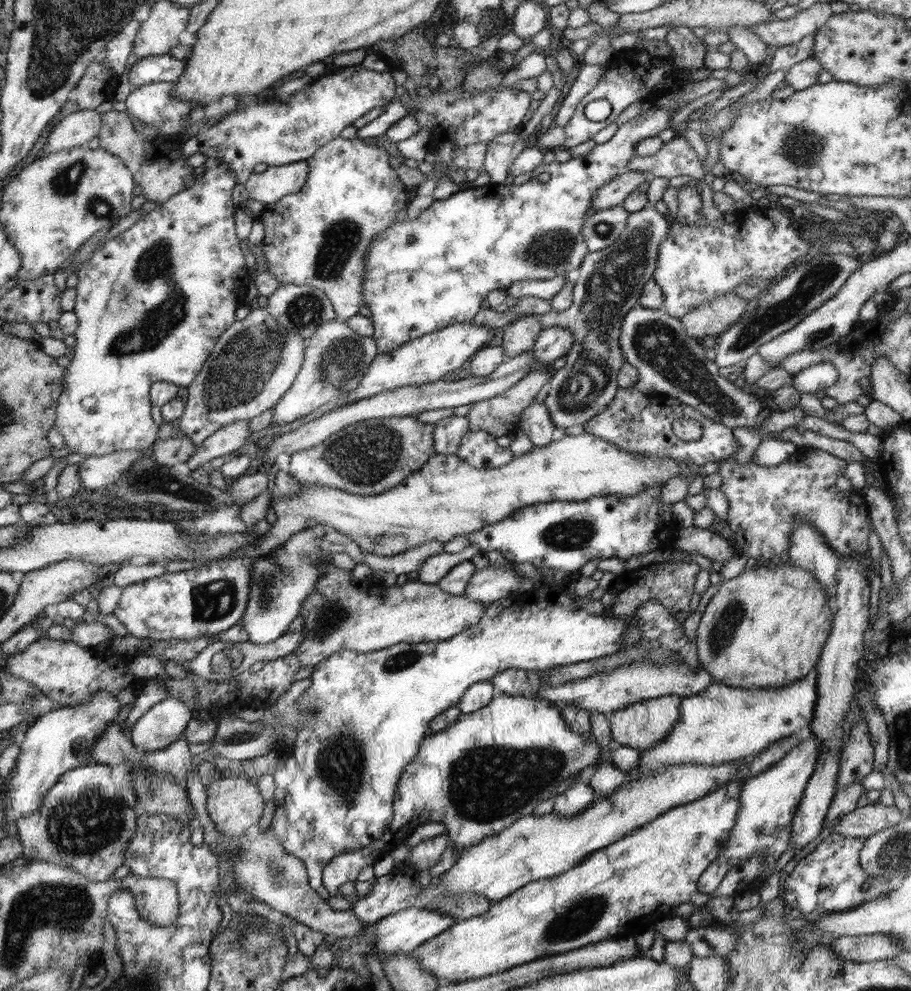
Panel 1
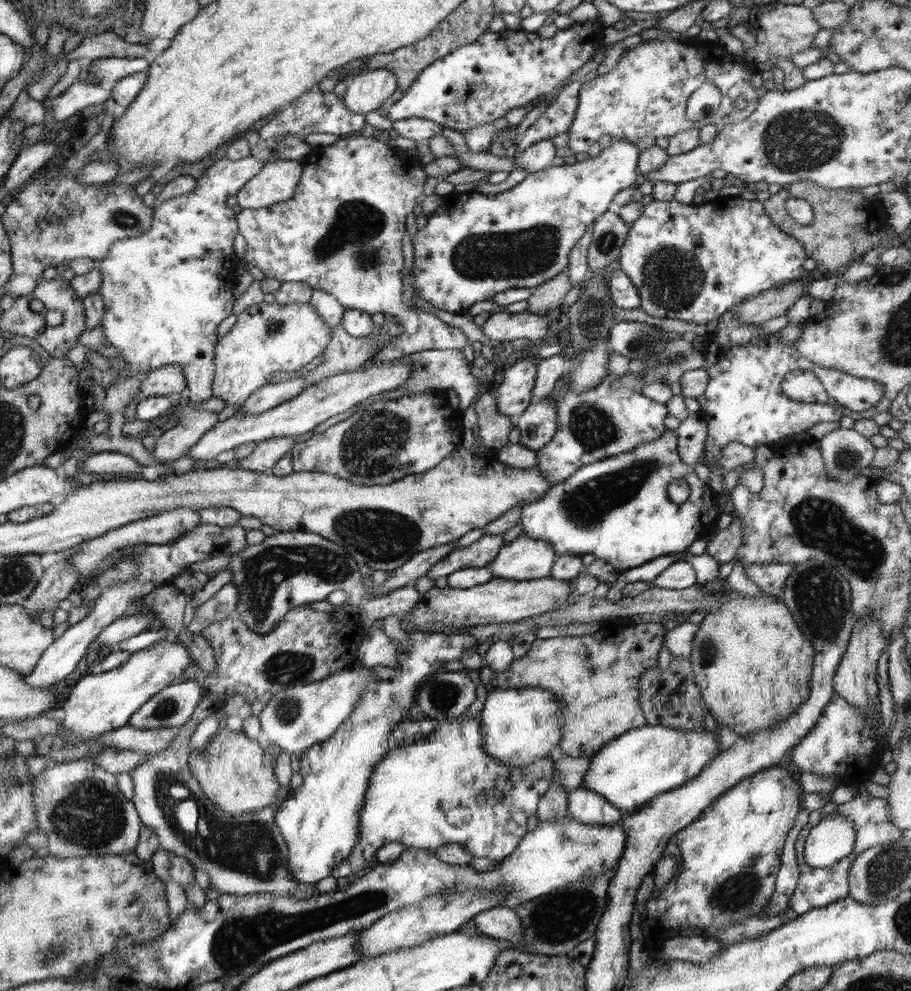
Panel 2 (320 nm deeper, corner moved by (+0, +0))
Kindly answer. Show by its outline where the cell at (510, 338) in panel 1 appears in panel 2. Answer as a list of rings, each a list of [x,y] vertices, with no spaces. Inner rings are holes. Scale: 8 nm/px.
[[[566,268],[562,274],[532,289],[532,294],[526,300],[529,304],[527,310],[534,314],[546,315],[563,304],[572,287]]]

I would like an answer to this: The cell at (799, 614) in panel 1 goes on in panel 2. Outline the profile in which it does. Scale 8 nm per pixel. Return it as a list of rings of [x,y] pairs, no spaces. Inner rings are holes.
[[[761,596],[760,598],[734,597],[734,600],[728,600],[721,605],[721,608],[714,613],[704,617],[698,624],[699,629],[692,641],[692,650],[689,658],[691,659],[691,668],[694,672],[696,686],[699,686],[701,698],[704,699],[706,710],[715,718],[719,726],[726,726],[732,732],[740,734],[742,737],[749,736],[761,730],[768,730],[784,722],[798,707],[808,698],[811,690],[811,676],[815,650],[812,643],[804,636],[800,627],[796,624],[795,618],[788,608],[782,603],[782,600],[774,597]]]

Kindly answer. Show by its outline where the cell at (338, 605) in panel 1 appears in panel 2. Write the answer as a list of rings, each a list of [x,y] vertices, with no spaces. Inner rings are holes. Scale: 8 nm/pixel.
[[[544,577],[537,580],[506,580],[505,578],[496,578],[483,585],[478,585],[470,589],[452,589],[448,586],[444,589],[434,586],[425,594],[421,594],[420,601],[416,608],[400,617],[401,628],[409,633],[416,627],[427,627],[435,622],[445,622],[458,628],[468,628],[478,625],[492,623],[513,623],[532,616],[540,616],[548,612],[564,609],[573,602],[570,598],[573,589],[568,581],[556,580],[556,578]]]

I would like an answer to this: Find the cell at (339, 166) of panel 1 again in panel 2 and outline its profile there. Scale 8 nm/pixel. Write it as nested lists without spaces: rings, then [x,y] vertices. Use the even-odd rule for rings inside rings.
[[[370,133],[368,136],[356,136],[356,138],[339,139],[331,145],[323,146],[321,148],[313,148],[311,153],[302,159],[303,165],[302,180],[299,181],[298,189],[295,191],[293,198],[288,201],[280,202],[279,205],[273,205],[266,208],[259,209],[242,209],[238,215],[239,231],[246,239],[247,246],[244,252],[243,260],[247,264],[252,264],[259,268],[266,277],[274,278],[280,282],[305,282],[311,285],[313,289],[320,289],[328,291],[333,294],[346,309],[361,310],[368,314],[382,312],[389,318],[397,318],[403,326],[403,338],[386,343],[384,348],[380,349],[374,360],[392,360],[400,358],[405,354],[419,353],[423,350],[467,350],[470,348],[470,340],[467,340],[464,332],[457,327],[452,327],[446,322],[442,321],[440,317],[433,313],[424,312],[419,309],[413,309],[404,304],[402,300],[402,268],[404,268],[404,254],[402,254],[402,238],[406,234],[406,216],[410,212],[414,212],[414,204],[416,198],[424,194],[424,184],[429,176],[424,174],[422,166],[400,166],[400,164],[390,164],[390,158],[396,156],[396,150],[392,150],[390,145],[386,146],[383,141],[375,140],[374,135]]]

